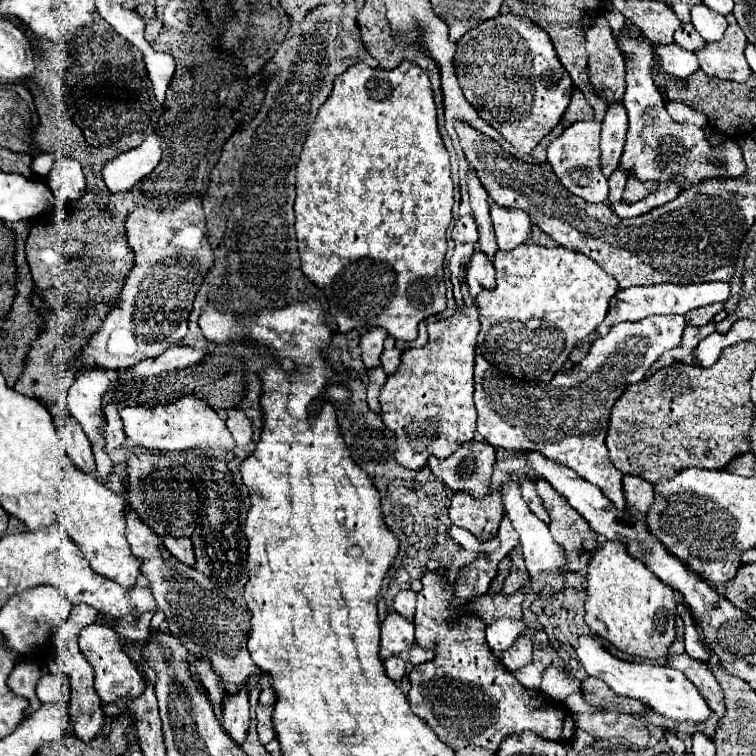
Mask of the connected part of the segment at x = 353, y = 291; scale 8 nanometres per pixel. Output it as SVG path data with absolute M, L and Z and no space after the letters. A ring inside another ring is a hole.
M404 60L394 70L370 68L368 64L354 64L344 74L340 74L334 82L332 94L318 110L316 122L304 142L304 150L296 168L296 236L298 236L298 252L302 260L302 272L314 280L326 292L330 314L336 318L340 332L348 330L370 330L374 326L384 328L396 340L414 340L418 336L418 322L432 314L440 314L446 310L446 284L444 284L444 254L446 254L446 230L452 222L452 204L454 190L450 178L450 156L442 142L442 136L436 128L436 106L432 96L432 86L428 74Z

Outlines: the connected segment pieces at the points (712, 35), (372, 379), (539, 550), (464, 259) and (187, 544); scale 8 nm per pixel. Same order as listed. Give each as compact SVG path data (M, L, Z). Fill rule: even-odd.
M702 3L694 6L694 10L692 10L692 26L698 30L698 34L702 38L706 38L706 42L712 42L712 40L720 40L724 36L728 22L724 16L712 12Z
M376 366L376 368L370 368L368 370L368 406L374 410L374 412L380 412L380 402L378 402L378 396L380 396L380 388L382 384L386 382L386 372L382 366Z
M510 482L506 486L500 488L502 500L504 500L504 512L510 518L514 530L520 536L520 546L522 546L522 556L526 560L526 568L530 572L530 576L540 576L540 574L548 574L548 572L558 572L568 588L574 590L584 590L584 576L576 574L568 568L568 560L566 560L566 552L562 552L562 546L558 542L554 542L554 538L550 536L550 530L546 526L546 522L542 522L540 518L534 516L534 512L530 512L528 504L522 500L520 496L520 488L516 482Z
M460 244L460 246L454 248L454 252L450 258L450 280L454 284L454 296L456 296L458 308L462 308L462 292L460 292L462 282L460 282L460 274L462 274L463 267L470 261L473 252L473 244Z
M166 536L164 538L164 544L168 548L168 552L178 558L180 562L188 564L188 566L194 566L196 564L196 556L194 556L194 546L192 546L192 540L190 538L172 538L172 536Z

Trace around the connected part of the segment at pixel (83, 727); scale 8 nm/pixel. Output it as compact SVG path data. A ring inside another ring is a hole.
M76 604L72 606L70 618L60 626L60 630L54 636L54 644L58 646L60 652L60 662L58 662L58 672L66 672L70 676L70 684L72 684L72 698L70 698L70 708L68 708L68 716L70 716L70 724L72 730L78 738L82 738L84 742L92 740L100 728L104 726L104 712L102 712L102 704L100 704L100 696L94 688L94 668L84 660L80 648L78 648L78 632L86 626L96 622L98 612L94 612L94 608L90 608L88 604Z

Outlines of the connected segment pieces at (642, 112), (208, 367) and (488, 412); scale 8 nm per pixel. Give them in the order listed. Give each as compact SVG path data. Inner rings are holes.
M622 28L618 44L624 50L624 60L626 60L624 106L626 106L628 120L630 120L620 168L626 174L638 178L640 182L652 182L656 186L666 184L666 180L670 180L670 176L682 176L682 180L678 180L678 184L682 184L682 188L690 188L690 186L700 184L710 178L716 180L716 178L742 176L742 172L746 170L746 162L744 162L740 144L732 142L732 140L724 140L722 146L710 148L710 142L706 140L704 130L700 130L692 124L678 124L676 120L670 118L658 86L652 82L654 56L658 58L662 72L685 79L700 68L694 52L686 52L676 44L668 44L668 46L652 50L652 46L648 42L630 40L624 34L624 28ZM718 158L720 158L720 166L714 166L714 160L718 160Z
M198 318L188 320L188 334L182 338L180 344L190 344L194 348L206 348L206 358L200 360L194 366L188 366L178 372L168 372L158 378L144 378L144 382L138 388L130 388L130 396L126 396L126 406L154 406L154 404L166 404L180 400L182 396L198 396L204 402L210 404L214 410L230 410L230 408L242 408L250 420L260 418L262 414L258 396L262 394L262 382L258 380L260 368L264 366L262 360L250 348L238 346L216 346L208 344L206 338L200 334Z
M650 316L640 322L622 322L616 324L604 338L598 338L588 356L574 366L569 359L564 364L564 372L558 372L550 382L526 382L526 380L514 380L512 376L498 372L490 362L484 360L482 354L476 358L474 366L474 402L478 410L478 434L486 442L490 442L494 448L506 448L516 452L542 452L546 458L564 464L578 472L584 480L600 486L602 494L614 502L618 510L624 510L624 494L622 494L622 472L618 472L608 456L606 448L606 428L608 428L608 416L614 406L614 402L624 392L624 386L630 382L640 382L644 374L650 370L650 366L666 352L678 348L682 344L682 332L684 332L686 320L684 316Z

